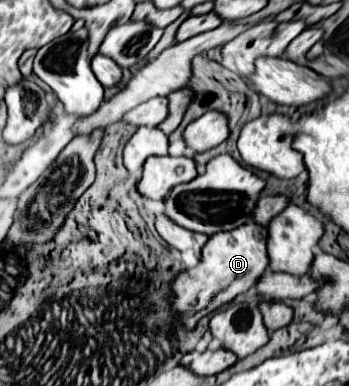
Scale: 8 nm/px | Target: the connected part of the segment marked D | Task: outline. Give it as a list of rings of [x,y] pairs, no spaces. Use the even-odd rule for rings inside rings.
[[[256,223],[242,225],[240,229],[232,229],[228,233],[212,235],[208,245],[202,249],[198,267],[186,269],[180,273],[180,281],[176,281],[176,309],[184,313],[184,321],[188,321],[188,325],[196,325],[200,317],[216,311],[220,305],[232,301],[238,293],[256,285],[264,271],[270,267],[266,243],[268,229]]]

